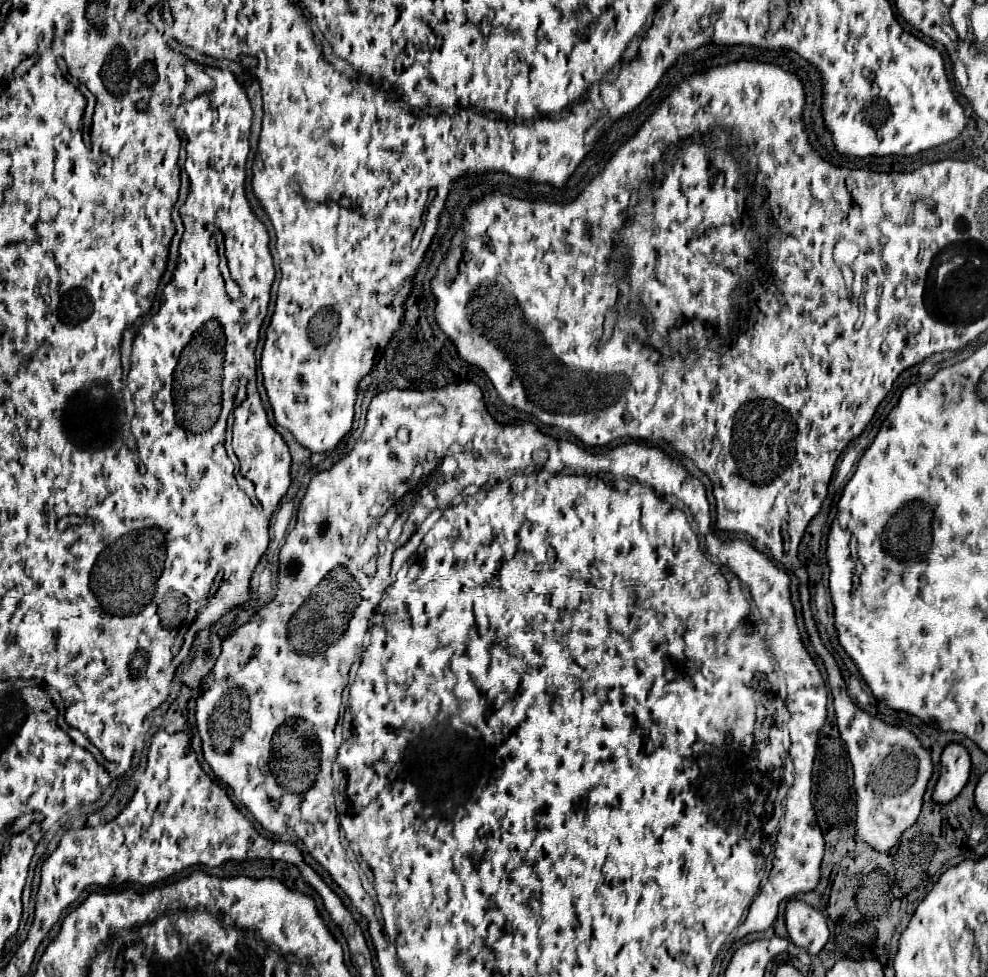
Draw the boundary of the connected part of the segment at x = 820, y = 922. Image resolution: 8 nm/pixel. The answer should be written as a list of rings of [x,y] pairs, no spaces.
[[[791,900],[785,906],[785,926],[789,940],[807,950],[811,956],[819,954],[829,938],[829,928],[823,914],[799,900]]]

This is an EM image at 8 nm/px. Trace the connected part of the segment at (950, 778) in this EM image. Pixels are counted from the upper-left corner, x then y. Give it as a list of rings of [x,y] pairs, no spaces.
[[[959,744],[945,746],[941,760],[939,760],[939,778],[933,790],[935,804],[949,804],[953,802],[969,778],[969,754]]]

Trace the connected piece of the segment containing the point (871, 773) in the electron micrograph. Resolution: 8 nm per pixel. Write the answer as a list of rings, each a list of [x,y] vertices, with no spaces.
[[[823,648],[819,652],[827,668],[829,688],[833,694],[835,718],[841,740],[847,746],[847,754],[853,766],[853,794],[857,802],[855,818],[855,840],[871,846],[877,852],[889,852],[901,838],[901,834],[911,828],[919,816],[923,792],[931,778],[933,764],[929,752],[921,748],[917,738],[899,726],[889,726],[879,718],[865,714],[849,696],[841,678],[841,672],[833,656]]]

